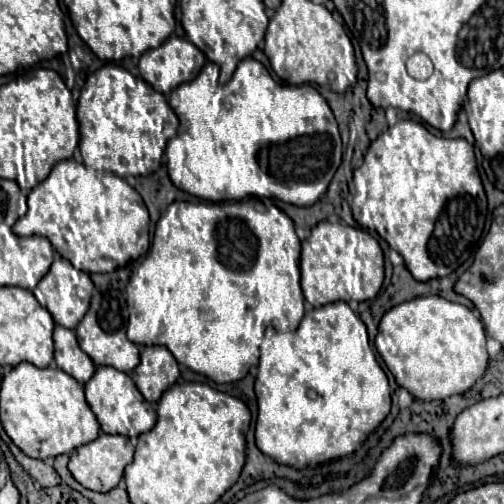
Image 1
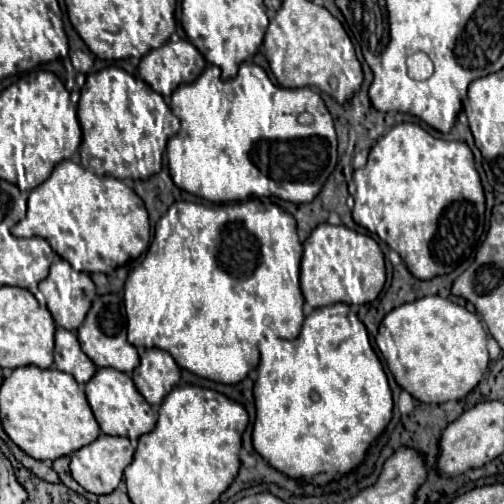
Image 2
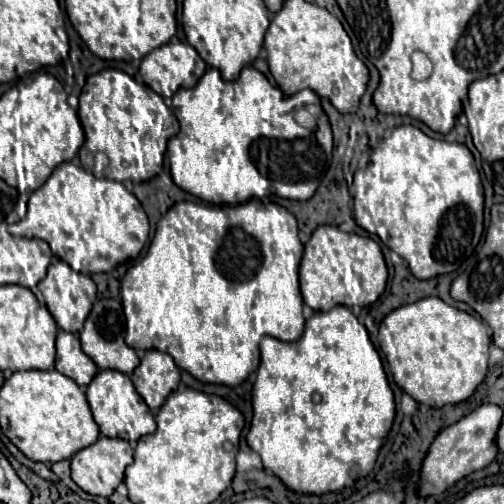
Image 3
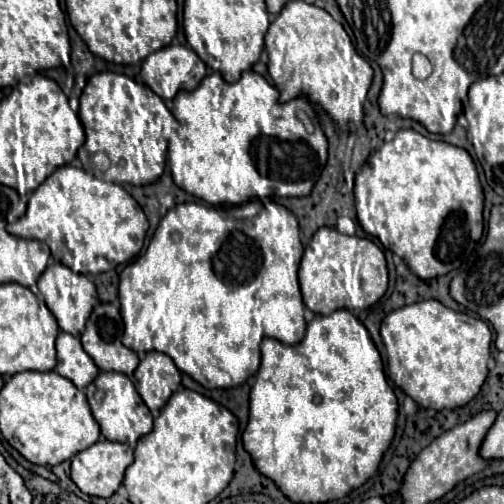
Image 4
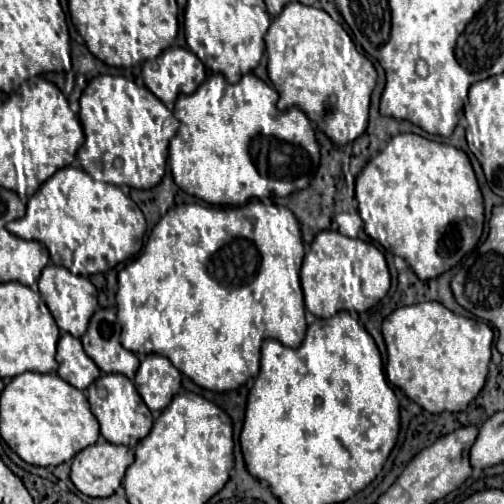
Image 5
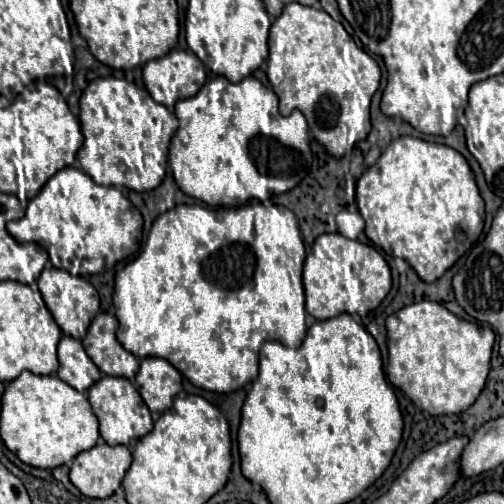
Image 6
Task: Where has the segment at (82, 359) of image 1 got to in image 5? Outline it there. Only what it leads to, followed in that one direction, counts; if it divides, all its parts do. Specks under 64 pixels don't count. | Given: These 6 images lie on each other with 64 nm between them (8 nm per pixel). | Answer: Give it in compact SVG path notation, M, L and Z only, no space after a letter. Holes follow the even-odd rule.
M70 334L60 336L56 362L58 376L78 390L86 390L88 384L92 384L92 380L96 380L102 374L94 360L84 352L80 338L74 338Z

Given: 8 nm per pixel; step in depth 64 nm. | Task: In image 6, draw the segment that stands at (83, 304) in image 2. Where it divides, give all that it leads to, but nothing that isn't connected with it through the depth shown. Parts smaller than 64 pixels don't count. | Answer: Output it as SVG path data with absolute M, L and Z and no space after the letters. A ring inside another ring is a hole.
M44 268L38 278L38 288L60 330L72 338L82 338L88 330L88 324L92 322L92 318L100 308L96 288L88 280L70 276L66 270L58 270L58 268Z

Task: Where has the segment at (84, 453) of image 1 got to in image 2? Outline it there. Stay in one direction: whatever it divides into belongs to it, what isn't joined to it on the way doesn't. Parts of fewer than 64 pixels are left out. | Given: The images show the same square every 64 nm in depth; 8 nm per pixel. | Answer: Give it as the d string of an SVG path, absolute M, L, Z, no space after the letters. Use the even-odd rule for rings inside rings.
M100 434L92 444L76 450L70 456L70 472L72 472L72 478L84 490L88 490L92 494L108 494L108 492L112 492L120 484L122 472L132 462L132 456L134 456L134 448L132 448L128 438Z

